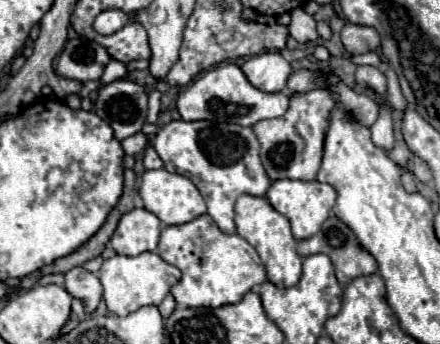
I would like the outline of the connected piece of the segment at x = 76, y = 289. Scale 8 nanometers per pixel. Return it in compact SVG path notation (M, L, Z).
M75 267L65 273L65 289L83 301L85 313L91 315L103 299L103 287L97 275L85 271L83 267Z

